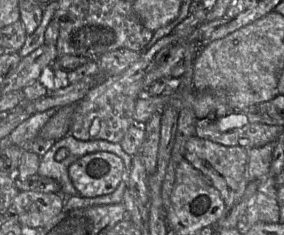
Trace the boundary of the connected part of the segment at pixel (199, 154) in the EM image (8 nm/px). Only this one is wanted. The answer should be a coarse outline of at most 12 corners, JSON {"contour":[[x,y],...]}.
{"contour":[[190,137],[184,158],[226,206],[248,183],[248,150]]}

